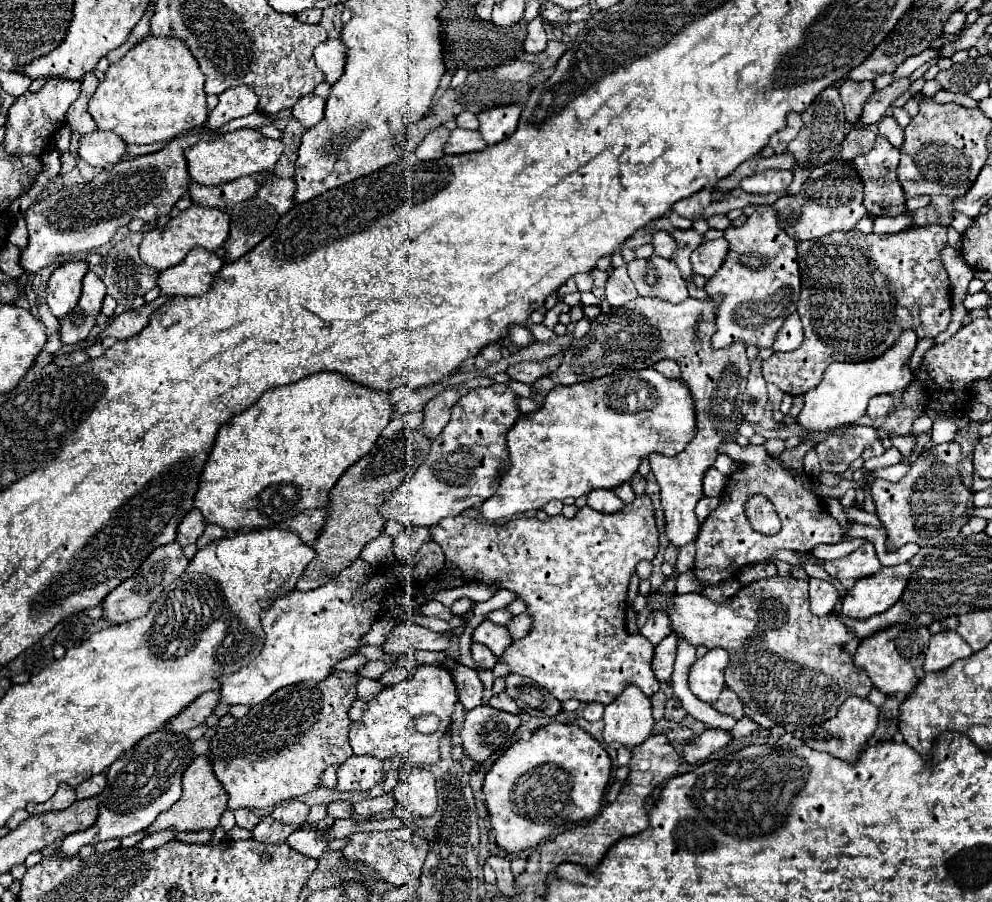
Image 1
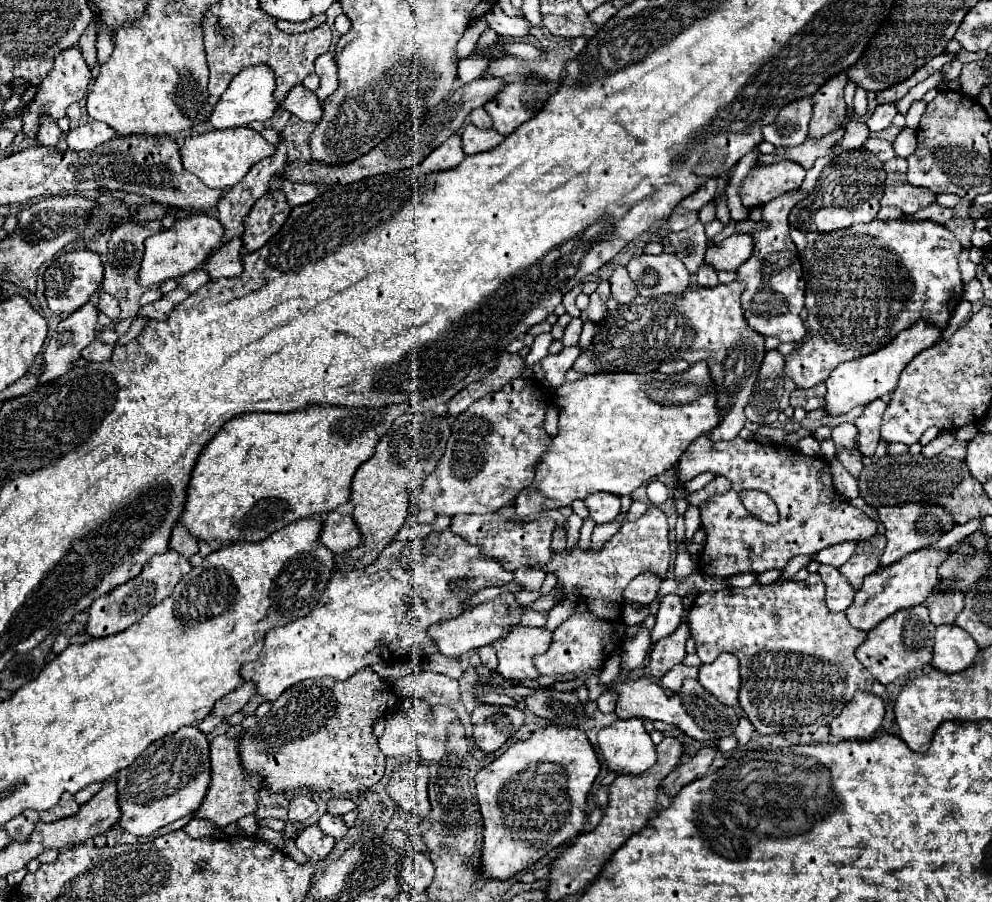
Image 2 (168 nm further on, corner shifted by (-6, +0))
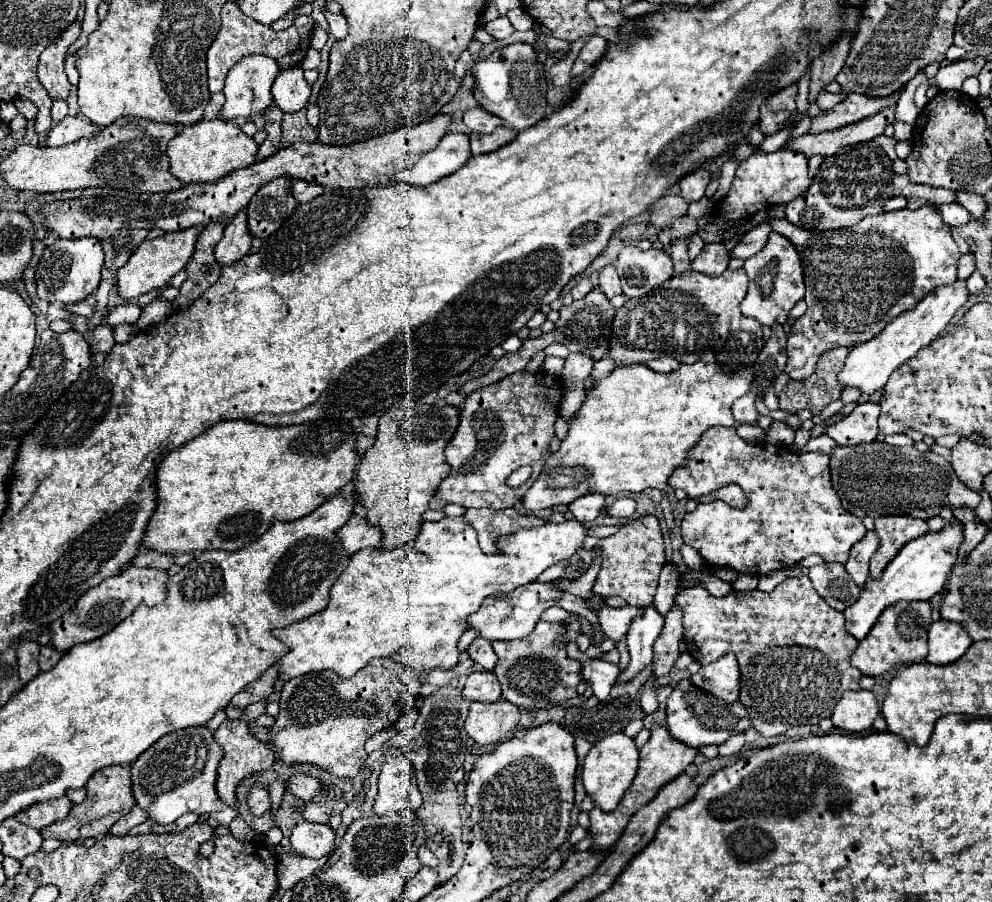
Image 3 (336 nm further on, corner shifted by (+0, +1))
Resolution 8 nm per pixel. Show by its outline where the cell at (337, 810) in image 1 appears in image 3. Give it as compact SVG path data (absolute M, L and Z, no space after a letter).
M294 775L290 777L290 793L298 799L312 799L320 789L320 783L310 775Z

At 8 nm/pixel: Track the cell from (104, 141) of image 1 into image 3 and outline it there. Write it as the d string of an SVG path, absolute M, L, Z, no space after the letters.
M64 117L60 123L56 123L48 131L46 145L48 147L58 147L58 145L74 143L82 137L92 137L98 131L100 131L100 127L96 127L92 121L88 121L84 117Z

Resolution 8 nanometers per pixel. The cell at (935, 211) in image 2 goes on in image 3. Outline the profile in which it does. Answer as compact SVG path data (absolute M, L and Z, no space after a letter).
M958 203L940 207L940 215L942 215L946 225L966 225L970 221L970 213Z

